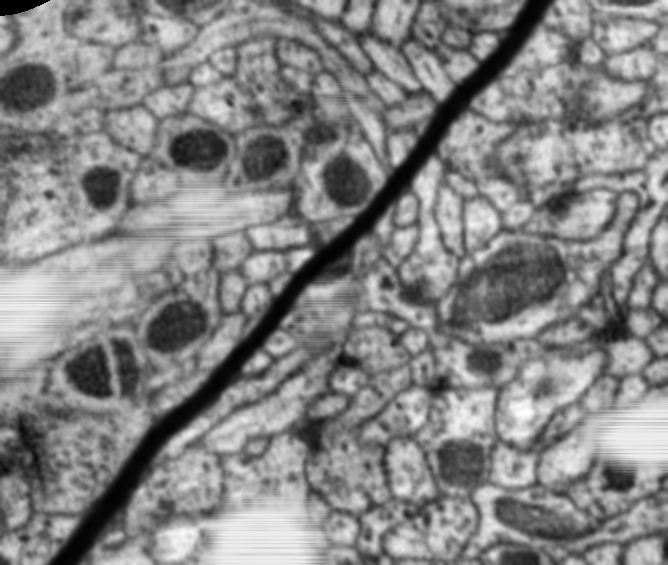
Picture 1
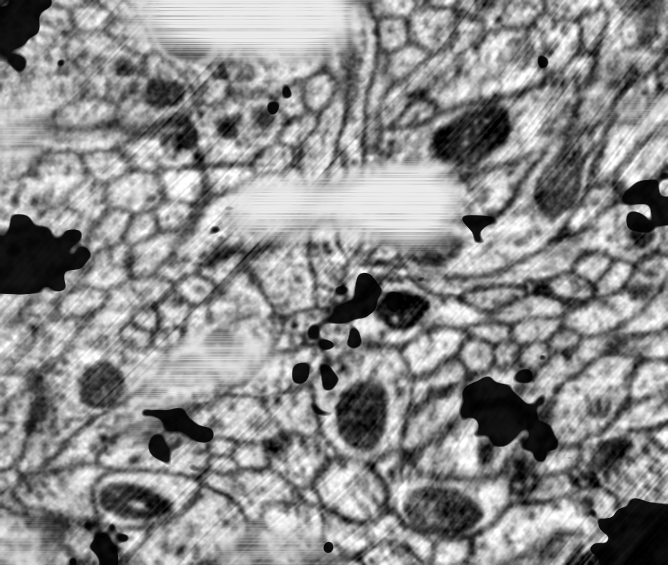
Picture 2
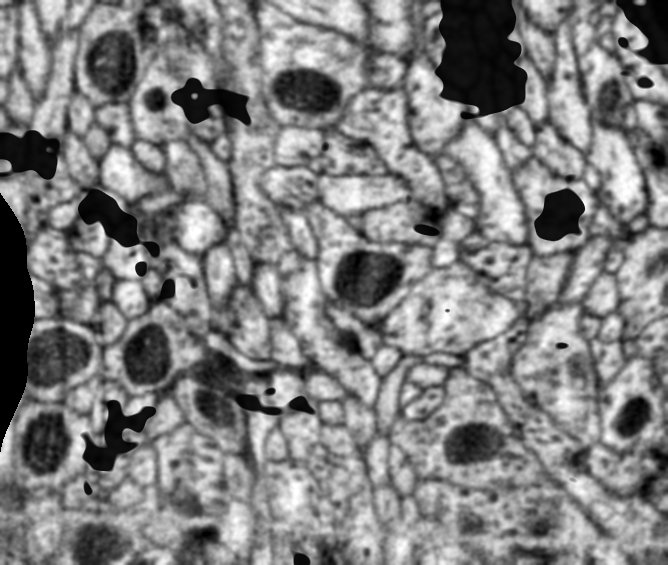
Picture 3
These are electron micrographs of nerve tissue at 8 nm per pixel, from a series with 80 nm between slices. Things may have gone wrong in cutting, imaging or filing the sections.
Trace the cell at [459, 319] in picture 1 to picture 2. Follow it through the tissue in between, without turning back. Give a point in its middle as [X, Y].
[459, 250]

